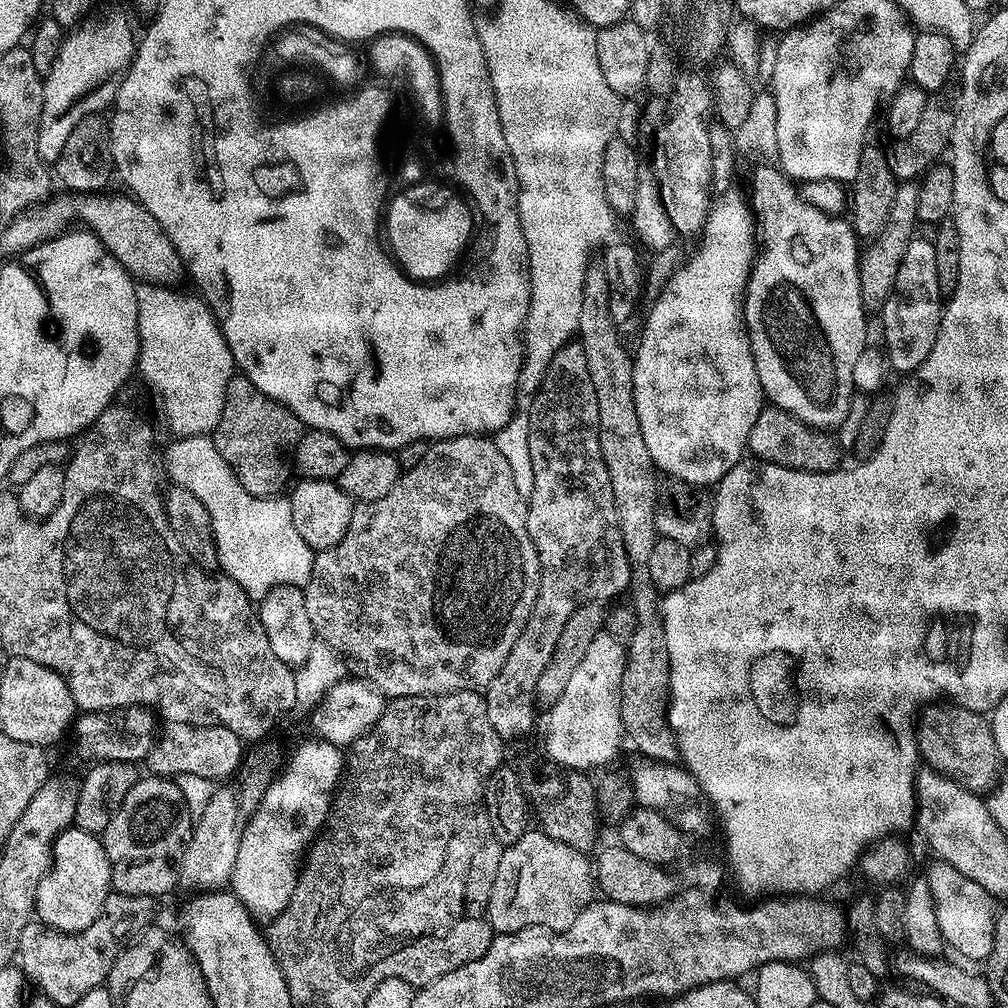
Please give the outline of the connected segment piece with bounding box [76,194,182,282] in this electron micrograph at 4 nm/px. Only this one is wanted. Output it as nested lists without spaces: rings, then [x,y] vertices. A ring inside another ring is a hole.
[[[88,194],[76,204],[76,212],[85,220],[87,227],[95,232],[105,248],[116,257],[121,265],[140,282],[168,282],[171,276],[181,271],[182,265],[178,254],[174,250],[174,246],[170,242],[170,238],[162,230],[162,226],[158,226],[158,222],[147,212],[147,210],[139,204],[131,195],[124,196],[104,196],[108,194]]]

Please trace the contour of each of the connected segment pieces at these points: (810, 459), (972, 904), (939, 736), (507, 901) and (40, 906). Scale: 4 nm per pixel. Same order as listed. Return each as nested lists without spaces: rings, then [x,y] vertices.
[[[766,406],[758,414],[758,422],[754,422],[754,430],[750,430],[748,435],[748,452],[757,460],[803,472],[835,472],[841,467],[842,448],[831,431],[811,428],[796,416],[775,406]]]
[[[942,862],[942,874],[938,878],[930,878],[932,881],[932,893],[934,894],[934,906],[938,914],[938,926],[945,938],[960,936],[963,932],[980,932],[984,928],[984,940],[956,940],[951,941],[950,948],[957,952],[957,957],[968,960],[987,961],[992,954],[994,946],[994,930],[996,929],[997,905],[994,898],[978,882],[970,882],[966,874],[958,874],[954,866]]]
[[[932,702],[919,713],[914,731],[919,755],[927,767],[949,776],[963,788],[977,794],[987,794],[1000,781],[1002,761],[998,742],[994,742],[991,723],[981,713],[971,712],[958,702]]]
[[[543,830],[524,832],[518,842],[507,845],[500,853],[498,874],[488,899],[489,929],[496,934],[523,928],[564,932],[574,926],[574,918],[594,900],[594,864],[588,859],[585,853],[550,838]]]
[[[73,826],[52,841],[52,862],[36,891],[34,912],[39,923],[46,924],[49,928],[57,928],[60,932],[81,932],[104,913],[104,903],[111,888],[112,867],[104,849],[103,839],[95,832],[87,832]]]

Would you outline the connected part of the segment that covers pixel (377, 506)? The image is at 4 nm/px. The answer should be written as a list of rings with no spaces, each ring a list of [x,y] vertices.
[[[487,435],[478,436],[446,436],[442,440],[429,443],[422,462],[418,462],[418,466],[401,471],[400,481],[394,486],[394,490],[390,490],[390,494],[385,494],[383,498],[377,500],[365,500],[357,503],[352,510],[350,518],[350,526],[346,526],[346,534],[342,534],[342,542],[338,542],[338,546],[334,546],[330,550],[322,550],[315,553],[312,562],[312,573],[307,584],[304,585],[304,597],[306,598],[306,614],[310,614],[310,622],[312,629],[316,631],[317,637],[327,647],[331,648],[334,653],[353,660],[358,667],[361,668],[363,675],[373,688],[377,688],[379,692],[383,692],[385,697],[395,698],[398,696],[441,696],[442,694],[450,694],[451,692],[474,692],[477,690],[487,689],[488,683],[498,674],[498,670],[502,670],[502,662],[506,662],[506,654],[510,654],[510,649],[514,646],[514,642],[518,642],[518,634],[522,634],[522,626],[526,626],[526,622],[532,613],[532,607],[536,601],[538,594],[538,586],[540,585],[540,563],[538,562],[538,554],[534,542],[530,538],[530,530],[526,526],[526,514],[528,513],[528,500],[523,494],[518,492],[514,484],[514,475],[511,474],[510,463],[506,462],[506,458],[502,456],[495,439],[489,438]]]

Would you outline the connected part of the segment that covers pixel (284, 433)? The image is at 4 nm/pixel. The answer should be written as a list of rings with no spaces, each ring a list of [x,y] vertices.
[[[236,374],[226,386],[222,418],[218,418],[218,426],[211,438],[218,446],[218,454],[226,458],[230,470],[251,496],[276,498],[293,479],[298,442],[305,431],[289,408],[262,394],[262,390],[255,388],[243,374]]]

